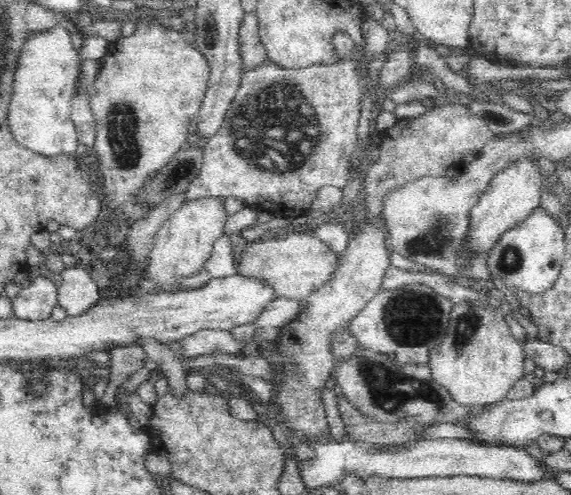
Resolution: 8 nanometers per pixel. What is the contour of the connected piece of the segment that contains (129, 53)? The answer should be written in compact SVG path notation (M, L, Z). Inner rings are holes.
M145 20L136 22L132 35L111 41L103 60L97 80L89 90L90 109L96 123L96 142L91 149L91 157L85 163L103 175L103 186L111 199L111 206L121 211L130 223L151 212L137 196L153 173L165 168L173 156L186 147L186 142L193 139L198 112L209 88L210 68L207 58L197 50L187 34Z

